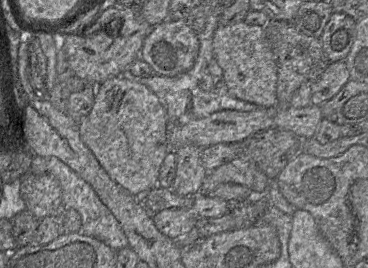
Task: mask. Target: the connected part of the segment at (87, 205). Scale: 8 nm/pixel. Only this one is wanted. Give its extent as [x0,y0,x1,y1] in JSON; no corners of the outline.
[29,155,129,252]

